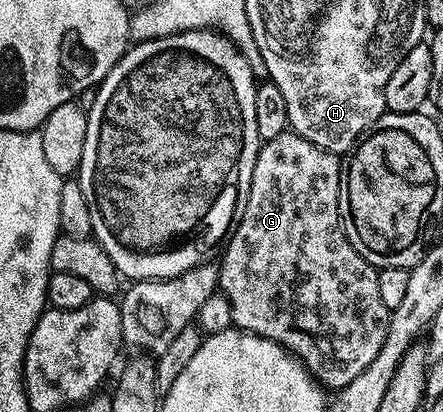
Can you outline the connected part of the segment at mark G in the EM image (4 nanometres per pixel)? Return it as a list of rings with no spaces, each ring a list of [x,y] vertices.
[[[292,132],[275,136],[275,140],[262,142],[261,150],[255,160],[255,168],[251,172],[251,188],[247,196],[247,204],[243,208],[241,219],[238,220],[233,233],[224,243],[225,255],[222,256],[221,262],[219,261],[219,290],[220,293],[227,296],[227,300],[231,304],[231,316],[236,329],[247,330],[250,334],[257,334],[260,338],[277,342],[294,358],[298,358],[309,369],[310,374],[329,392],[336,392],[347,384],[351,384],[351,380],[355,380],[355,376],[359,376],[359,372],[363,372],[363,368],[367,368],[367,364],[371,364],[371,360],[375,360],[375,356],[379,356],[379,348],[383,348],[383,340],[387,336],[391,313],[379,297],[378,267],[363,260],[363,256],[359,256],[359,252],[355,252],[351,240],[347,240],[345,229],[341,223],[339,184],[341,183],[342,165],[342,159],[338,155],[327,152],[323,148],[303,140],[303,136]]]

